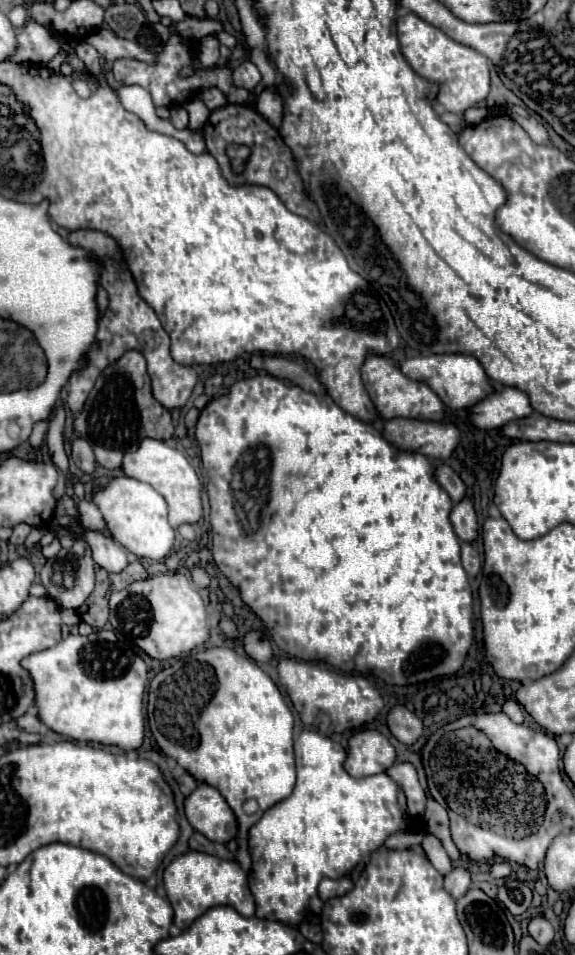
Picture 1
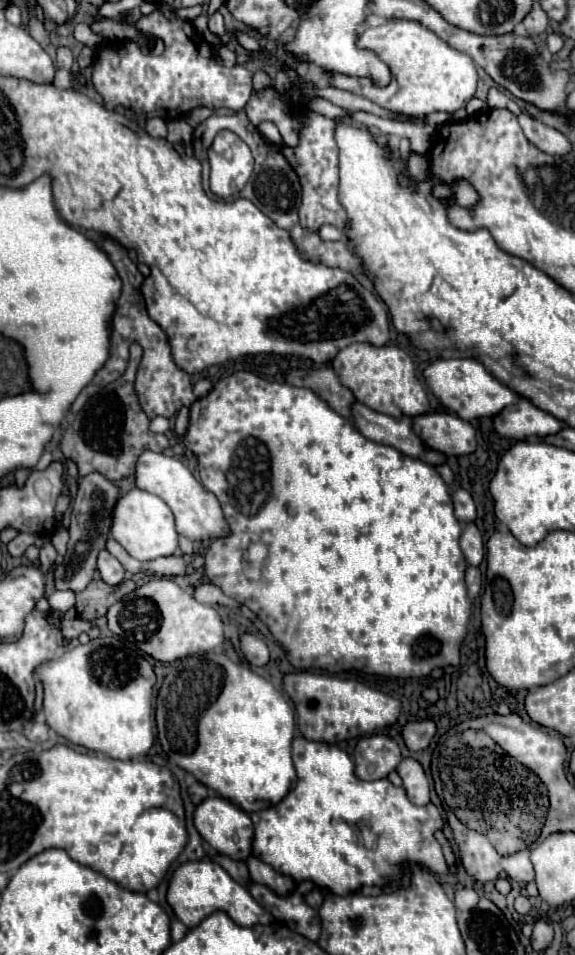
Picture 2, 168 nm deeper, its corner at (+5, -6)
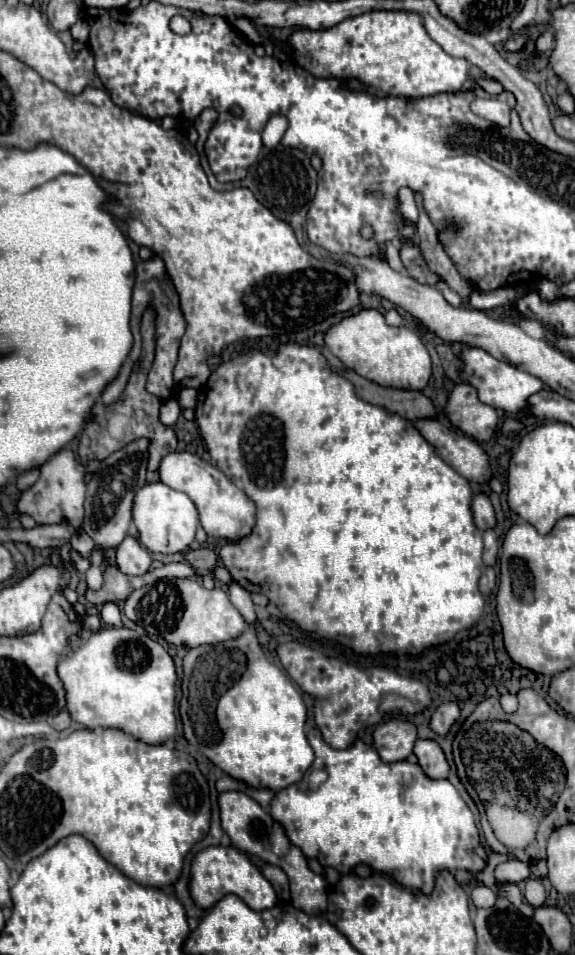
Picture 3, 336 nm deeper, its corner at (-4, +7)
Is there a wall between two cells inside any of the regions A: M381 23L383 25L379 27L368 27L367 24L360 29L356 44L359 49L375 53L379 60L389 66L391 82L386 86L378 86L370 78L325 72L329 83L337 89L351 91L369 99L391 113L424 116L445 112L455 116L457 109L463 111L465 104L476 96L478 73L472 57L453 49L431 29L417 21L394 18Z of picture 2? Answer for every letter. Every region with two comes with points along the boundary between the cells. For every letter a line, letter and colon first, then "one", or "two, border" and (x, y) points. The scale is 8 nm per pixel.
A: one

